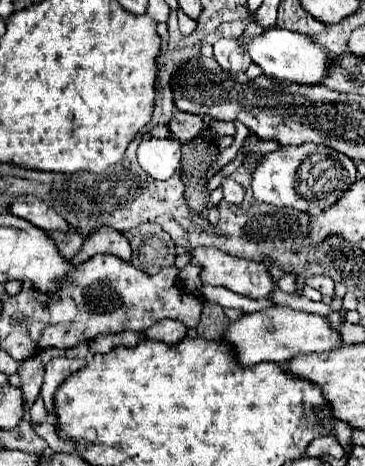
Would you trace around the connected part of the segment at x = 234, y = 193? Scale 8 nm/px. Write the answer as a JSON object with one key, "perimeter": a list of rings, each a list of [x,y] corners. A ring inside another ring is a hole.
{"perimeter":[[[230,176],[222,178],[222,192],[224,192],[224,200],[230,204],[240,204],[244,198],[244,188],[236,184]]]}

